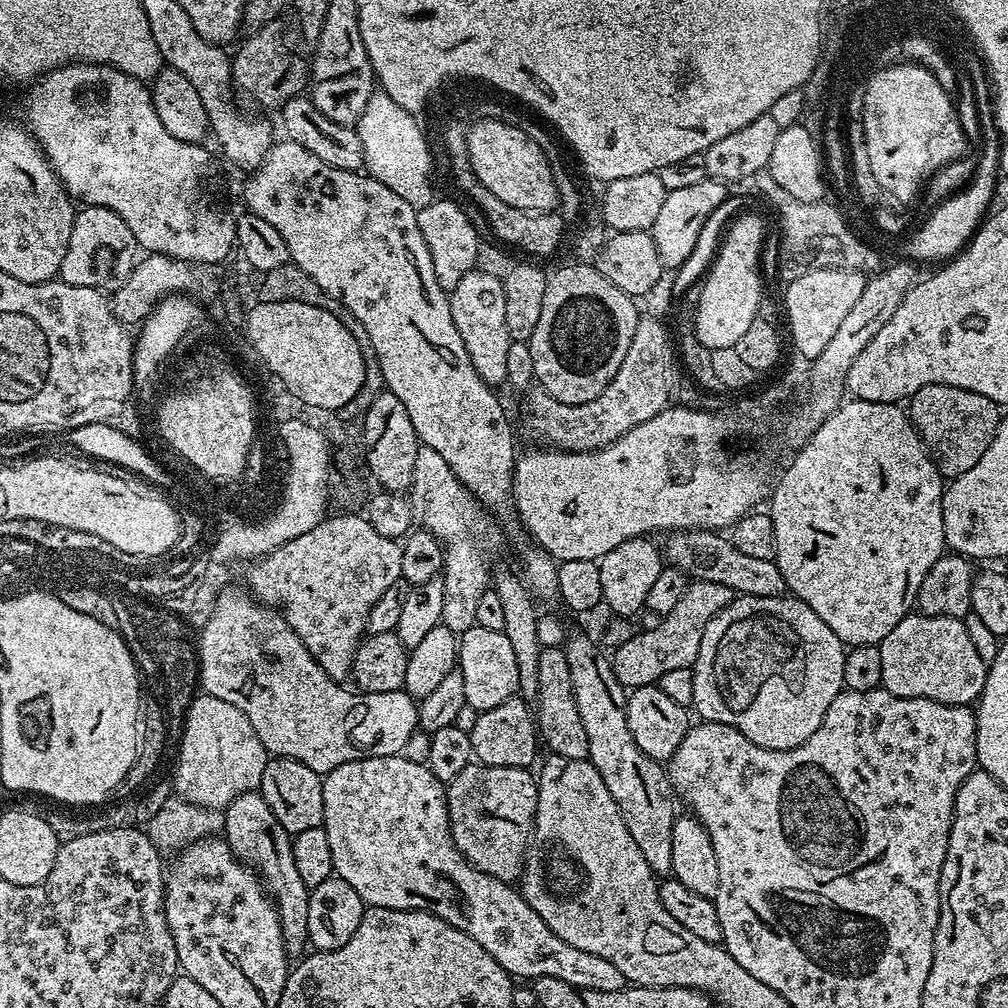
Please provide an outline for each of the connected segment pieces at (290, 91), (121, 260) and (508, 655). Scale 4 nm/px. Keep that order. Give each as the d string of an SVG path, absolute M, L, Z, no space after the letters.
M279 23L268 24L262 30L251 33L248 41L237 50L232 61L232 87L237 93L249 96L256 104L264 108L279 110L288 100L301 95L305 91L310 72L292 52L284 45L284 36L280 33Z
M84 206L74 218L74 226L70 230L70 246L66 246L66 258L62 258L59 279L65 280L70 286L90 286L99 292L111 294L126 282L130 270L138 259L138 245L134 234L130 234L130 226L114 214L114 210L106 210L102 206Z
M473 624L458 636L458 669L462 674L465 702L477 712L494 710L502 702L513 699L519 693L518 661L510 647L510 638L504 631L486 630L486 626Z

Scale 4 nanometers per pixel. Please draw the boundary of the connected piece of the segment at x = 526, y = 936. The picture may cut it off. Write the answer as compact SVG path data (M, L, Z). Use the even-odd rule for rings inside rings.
M401 754L399 756L383 756L382 758L366 758L358 762L346 762L346 766L338 766L338 770L330 770L323 777L322 810L324 811L324 822L322 827L326 830L326 839L330 842L333 873L342 877L346 882L350 882L350 886L354 886L354 890L358 890L358 894L364 900L365 905L373 908L389 908L390 910L414 910L417 908L442 918L442 922L454 926L458 930L468 932L470 938L474 938L474 942L478 942L478 946L482 946L482 950L486 950L486 954L490 954L490 958L494 958L494 962L498 962L498 966L505 968L508 975L513 978L525 976L523 979L531 982L538 979L539 976L545 976L546 978L562 978L562 982L570 982L570 986L581 990L622 990L626 986L626 981L624 975L618 970L618 966L614 966L614 962L610 962L607 958L598 958L598 954L578 950L578 946L570 946L570 942L562 942L562 938L558 938L558 934L554 934L554 930L550 930L550 926L546 926L546 922L542 922L542 918L538 918L538 914L534 914L532 907L524 901L523 896L511 883L478 870L456 849L450 834L448 797L445 785L438 778L434 778L434 774L428 769L427 763L420 761L419 764L418 761L407 760L406 757L407 755Z

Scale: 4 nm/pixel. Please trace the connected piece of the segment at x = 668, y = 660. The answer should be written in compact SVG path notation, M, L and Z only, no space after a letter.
M692 580L674 610L659 617L656 623L660 624L645 632L637 631L611 653L612 669L620 687L625 690L641 688L656 684L662 674L670 670L692 668L698 658L698 646L702 646L702 634L706 626L710 626L710 618L717 616L733 599L732 591L726 586L718 586L718 582Z

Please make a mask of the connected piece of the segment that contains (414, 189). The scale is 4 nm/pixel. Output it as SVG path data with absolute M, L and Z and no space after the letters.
M376 90L373 91L370 102L366 102L366 110L362 114L359 124L355 125L355 129L362 144L363 167L366 169L367 175L390 186L390 190L394 190L394 194L398 194L398 198L410 202L412 208L419 210L430 206L434 192L432 192L432 152L428 149L428 140L424 137L424 132L416 120L419 119L413 113L402 110L402 106L398 106L384 91Z

